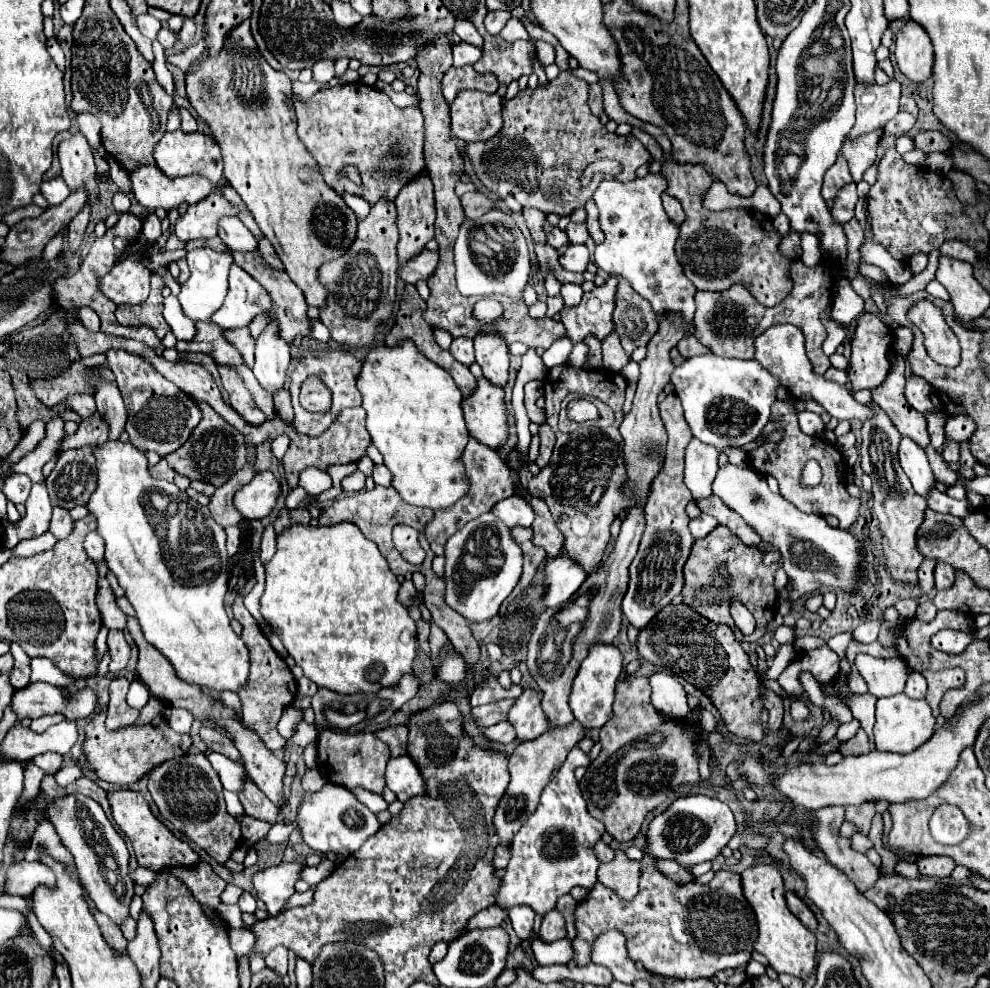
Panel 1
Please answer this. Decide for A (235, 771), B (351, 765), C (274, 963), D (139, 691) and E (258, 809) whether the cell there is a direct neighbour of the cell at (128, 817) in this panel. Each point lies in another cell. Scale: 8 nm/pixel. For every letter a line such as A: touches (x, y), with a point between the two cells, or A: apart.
A: apart
B: apart
C: apart
D: apart
E: apart

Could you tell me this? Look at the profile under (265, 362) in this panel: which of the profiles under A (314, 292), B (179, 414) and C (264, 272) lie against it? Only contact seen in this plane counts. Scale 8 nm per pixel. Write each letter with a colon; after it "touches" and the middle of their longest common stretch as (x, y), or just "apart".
A: apart
B: apart
C: touches (277, 327)

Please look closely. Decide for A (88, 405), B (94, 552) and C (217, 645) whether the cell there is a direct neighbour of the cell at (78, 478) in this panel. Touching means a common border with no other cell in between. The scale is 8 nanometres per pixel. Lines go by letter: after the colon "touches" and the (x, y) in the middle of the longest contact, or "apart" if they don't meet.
A: apart
B: apart
C: touches (96, 474)

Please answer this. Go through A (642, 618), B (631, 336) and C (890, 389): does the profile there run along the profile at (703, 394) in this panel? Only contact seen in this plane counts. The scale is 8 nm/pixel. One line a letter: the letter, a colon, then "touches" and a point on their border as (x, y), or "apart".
A: touches (683, 413)
B: apart
C: apart

